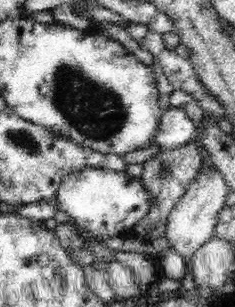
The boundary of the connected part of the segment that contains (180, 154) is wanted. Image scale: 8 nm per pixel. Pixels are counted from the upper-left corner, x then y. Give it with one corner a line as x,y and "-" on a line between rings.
190,142
184,146
175,148
174,150
161,149
156,156
146,160
144,164
144,172
140,176
140,180
146,186
146,191
150,191
150,195
154,196
154,204
150,212
141,218
136,225
124,237
134,239
143,245
152,246
154,240
166,237
166,222
174,206
180,201
180,198
186,193
190,184
196,180
198,174
201,173
203,160
198,151
197,142

